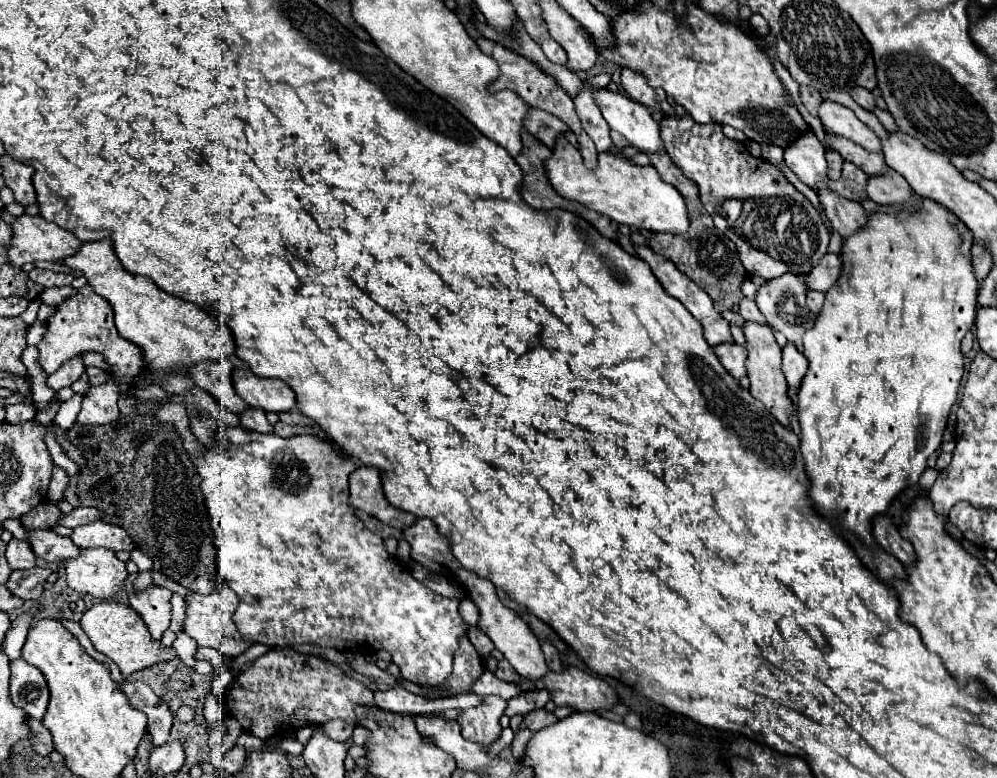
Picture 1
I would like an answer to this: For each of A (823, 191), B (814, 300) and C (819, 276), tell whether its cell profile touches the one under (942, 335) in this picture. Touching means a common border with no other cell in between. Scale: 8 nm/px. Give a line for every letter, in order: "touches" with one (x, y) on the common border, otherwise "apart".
A: touches (859, 228)
B: touches (822, 305)
C: touches (840, 275)

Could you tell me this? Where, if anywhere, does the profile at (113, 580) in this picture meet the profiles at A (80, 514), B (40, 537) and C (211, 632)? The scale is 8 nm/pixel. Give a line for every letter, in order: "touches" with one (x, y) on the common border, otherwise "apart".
A: apart
B: touches (73, 557)
C: apart

